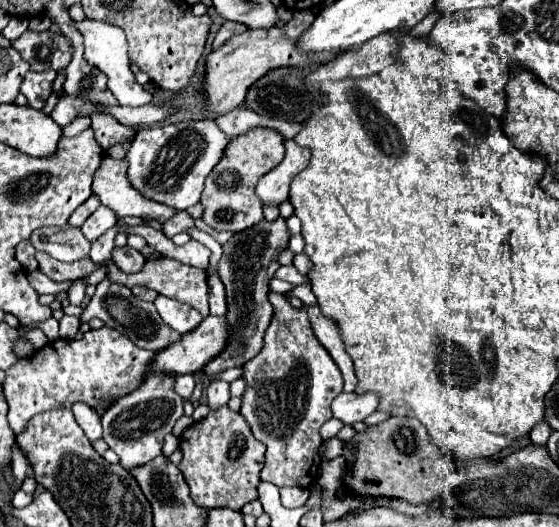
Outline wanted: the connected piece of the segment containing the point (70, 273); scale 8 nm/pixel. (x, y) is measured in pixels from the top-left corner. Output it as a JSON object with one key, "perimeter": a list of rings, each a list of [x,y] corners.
{"perimeter":[[[37,252],[37,260],[39,260],[39,270],[43,274],[47,274],[51,280],[55,282],[67,282],[67,280],[77,280],[77,278],[83,278],[83,276],[89,276],[97,264],[91,262],[91,258],[85,258],[85,260],[79,260],[79,262],[59,262],[55,258],[51,258],[49,254],[45,252]]]}

